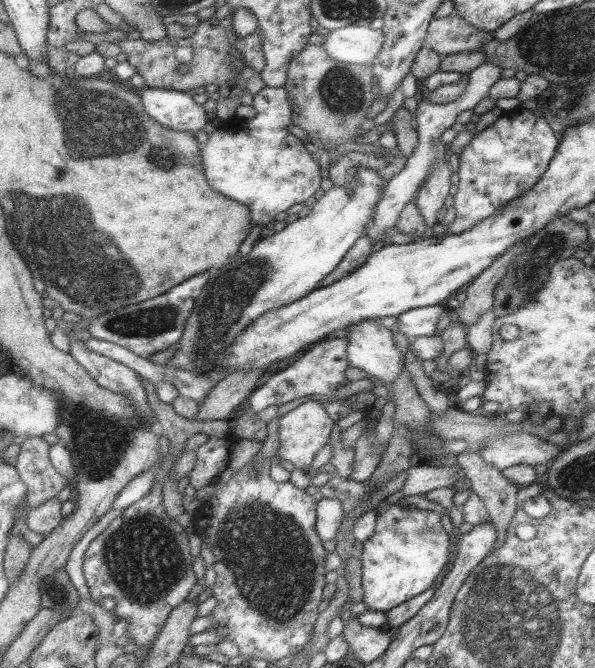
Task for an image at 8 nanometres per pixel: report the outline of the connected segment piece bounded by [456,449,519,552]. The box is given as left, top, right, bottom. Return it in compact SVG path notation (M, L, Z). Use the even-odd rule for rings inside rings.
M465 449L463 452L456 454L456 461L458 462L458 466L462 468L464 476L471 482L471 492L481 498L486 511L488 512L490 521L497 529L497 540L494 542L494 545L490 550L493 552L503 540L505 540L506 528L508 527L510 520L513 518L518 505L516 503L516 494L519 487L516 484L511 484L511 482L501 474L499 469L487 464L477 451Z

